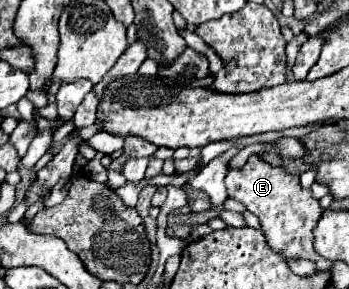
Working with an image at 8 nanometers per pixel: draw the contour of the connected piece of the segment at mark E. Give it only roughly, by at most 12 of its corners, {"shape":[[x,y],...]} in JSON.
{"shape":[[251,155],[225,187],[257,215],[269,249],[311,259],[323,209],[299,173]]}

